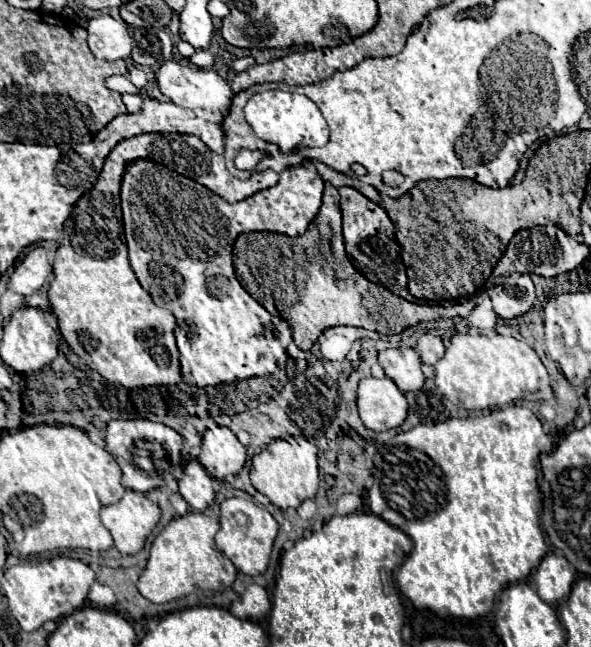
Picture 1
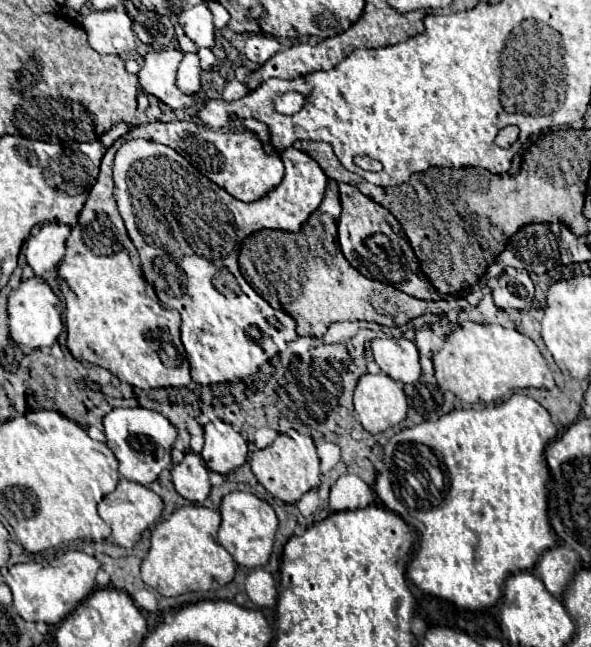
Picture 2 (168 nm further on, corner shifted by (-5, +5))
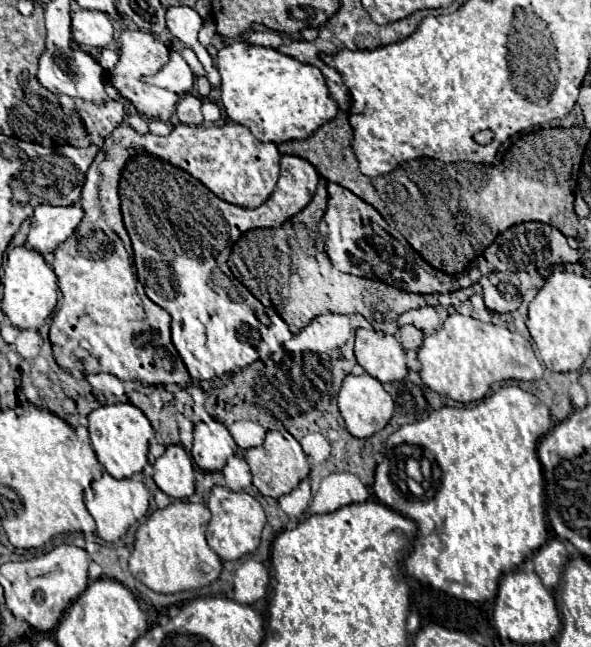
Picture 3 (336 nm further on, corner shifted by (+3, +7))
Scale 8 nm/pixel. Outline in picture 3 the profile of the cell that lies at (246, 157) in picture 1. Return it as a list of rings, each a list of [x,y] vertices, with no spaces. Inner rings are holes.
[[[138,155],[124,167],[120,199],[124,225],[134,247],[136,273],[140,283],[144,279],[146,295],[170,313],[172,343],[192,379],[214,379],[248,367],[258,359],[256,345],[262,341],[258,333],[260,321],[254,311],[244,303],[230,301],[228,295],[218,295],[210,287],[208,277],[214,265],[204,265],[204,261],[214,259],[214,253],[210,251],[230,247],[248,229],[280,227],[310,203],[316,193],[318,179],[320,175],[308,161],[284,155],[280,161],[280,179],[270,199],[258,209],[242,209],[218,199],[198,179],[156,157]],[[154,261],[164,261],[172,271],[172,287],[168,283],[166,287],[152,287],[156,281],[156,275],[152,275]]]

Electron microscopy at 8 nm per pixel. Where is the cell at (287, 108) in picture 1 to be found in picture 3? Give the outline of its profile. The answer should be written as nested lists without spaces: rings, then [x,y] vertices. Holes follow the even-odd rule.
[[[240,39],[218,51],[216,69],[222,77],[220,89],[222,89],[222,105],[224,105],[226,117],[230,117],[234,123],[246,125],[252,131],[252,135],[264,143],[278,145],[292,139],[308,139],[322,125],[330,123],[338,113],[338,103],[330,97],[320,69],[308,63],[300,63],[288,55],[282,55],[276,49],[256,47]]]

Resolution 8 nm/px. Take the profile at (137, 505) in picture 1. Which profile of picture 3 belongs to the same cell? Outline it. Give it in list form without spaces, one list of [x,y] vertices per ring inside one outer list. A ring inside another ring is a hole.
[[[102,473],[98,481],[92,481],[90,493],[84,497],[84,503],[96,521],[98,537],[108,543],[114,543],[128,531],[132,523],[142,521],[146,517],[148,499],[150,499],[150,493],[140,479],[114,479],[112,475]]]

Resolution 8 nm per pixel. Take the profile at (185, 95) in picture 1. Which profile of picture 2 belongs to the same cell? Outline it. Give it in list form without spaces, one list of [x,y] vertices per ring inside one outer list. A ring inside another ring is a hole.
[[[178,49],[152,51],[144,57],[144,67],[138,73],[140,87],[172,109],[196,105],[196,95],[186,95],[176,87],[176,71],[182,57],[184,53]]]

